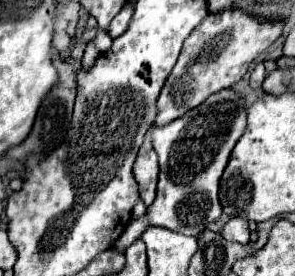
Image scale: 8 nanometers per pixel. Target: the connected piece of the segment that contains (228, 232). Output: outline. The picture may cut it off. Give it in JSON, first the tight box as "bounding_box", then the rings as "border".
{"bounding_box":[221,216,249,244],"border":[[[243,216],[231,218],[231,220],[221,228],[221,236],[223,236],[225,240],[231,240],[231,242],[247,244],[247,242],[249,242],[249,226],[247,226],[247,220],[245,220]]]}

